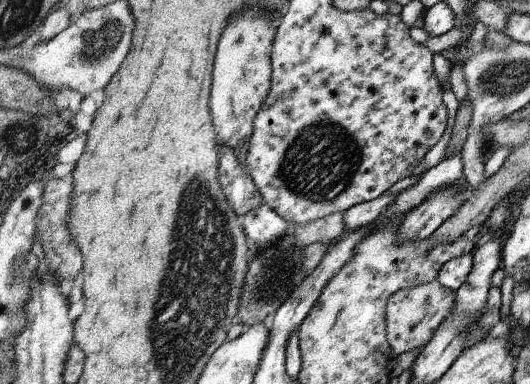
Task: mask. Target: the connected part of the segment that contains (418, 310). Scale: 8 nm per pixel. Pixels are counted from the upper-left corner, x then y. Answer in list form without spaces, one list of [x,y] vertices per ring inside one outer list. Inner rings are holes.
[[[438,281],[398,291],[389,299],[386,314],[386,331],[388,344],[394,349],[392,353],[398,356],[406,351],[424,348],[433,339],[434,331],[442,326],[446,315],[450,314],[456,301],[456,292],[442,287]]]

